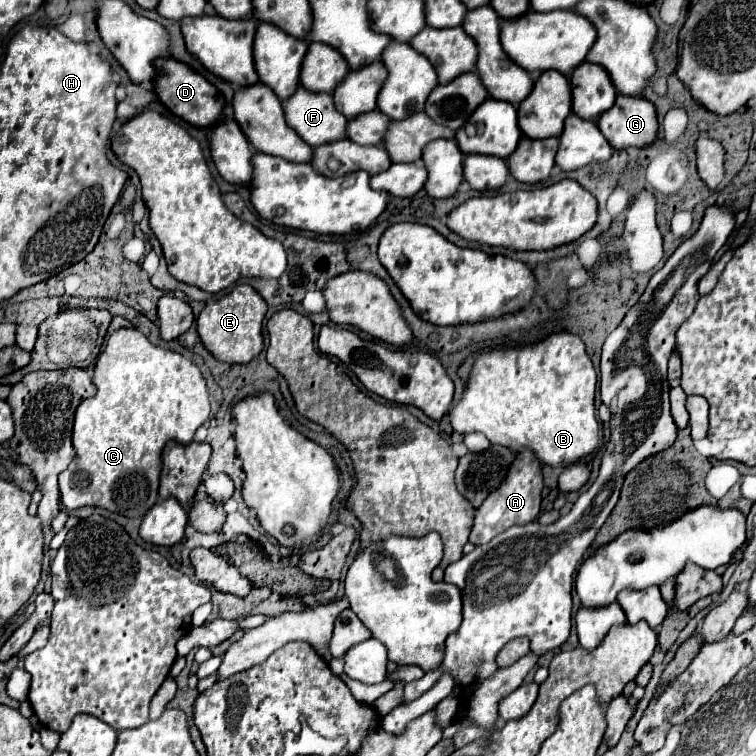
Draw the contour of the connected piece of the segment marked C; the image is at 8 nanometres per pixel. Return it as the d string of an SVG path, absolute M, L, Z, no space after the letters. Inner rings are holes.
M118 328L110 334L104 352L96 360L92 380L98 388L96 396L86 398L76 410L72 434L76 456L58 477L61 502L68 510L82 506L98 506L110 512L118 512L126 518L140 518L158 502L158 458L162 454L164 444L170 440L176 440L180 444L192 442L198 426L202 426L210 416L206 380L192 360L178 352L154 346L136 328Z

